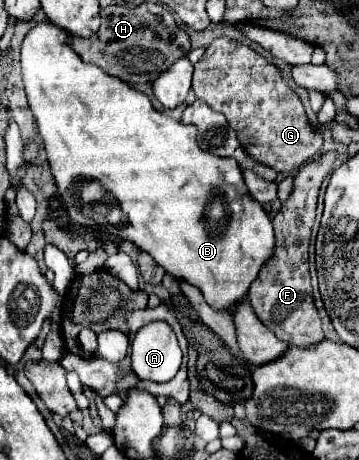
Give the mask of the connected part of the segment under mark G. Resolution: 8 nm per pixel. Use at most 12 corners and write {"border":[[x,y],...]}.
{"border":[[215,39],[193,93],[257,163],[293,173],[321,151],[281,69]]}

